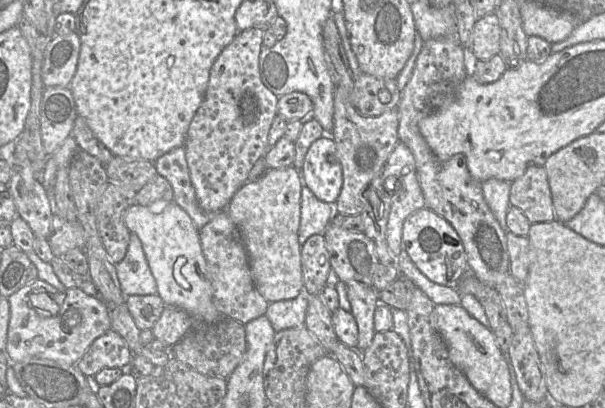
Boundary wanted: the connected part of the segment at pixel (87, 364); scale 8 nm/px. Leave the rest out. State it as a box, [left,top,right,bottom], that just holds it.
[76,329,133,377]

